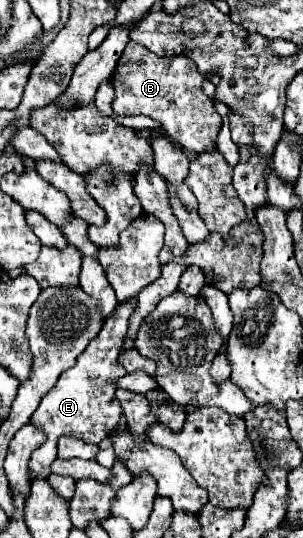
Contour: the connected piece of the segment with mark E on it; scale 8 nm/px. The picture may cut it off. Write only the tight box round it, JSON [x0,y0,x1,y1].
[30,301,134,479]

